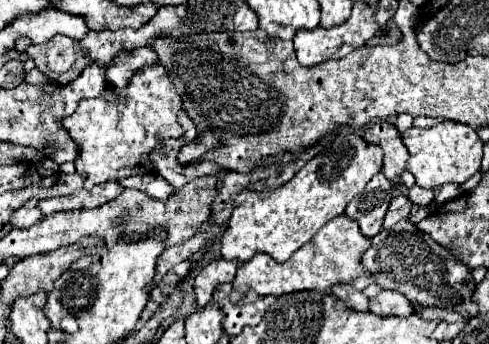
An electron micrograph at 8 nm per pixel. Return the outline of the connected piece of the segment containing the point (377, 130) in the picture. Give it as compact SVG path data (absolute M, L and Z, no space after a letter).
M376 123L366 131L366 139L372 143L378 143L384 151L384 175L388 179L398 179L400 173L406 169L408 161L408 151L400 139L400 133L394 125L382 125Z

